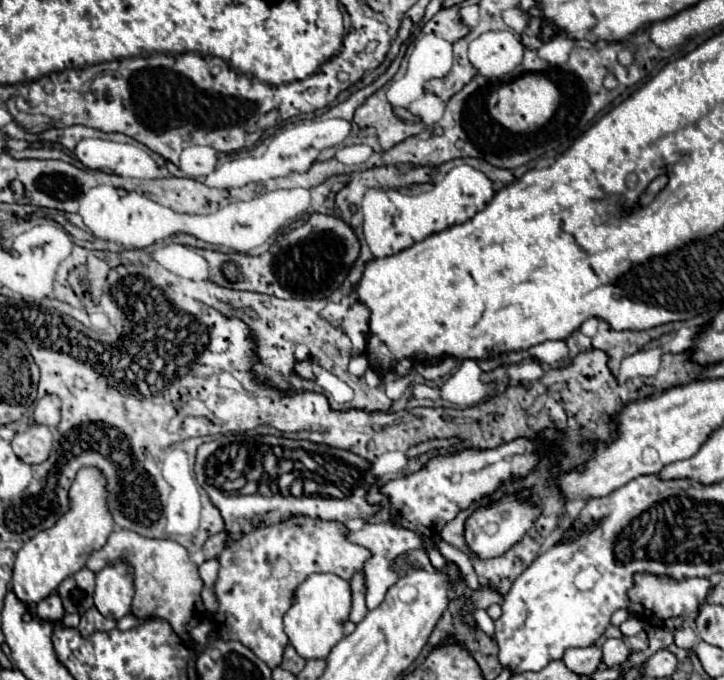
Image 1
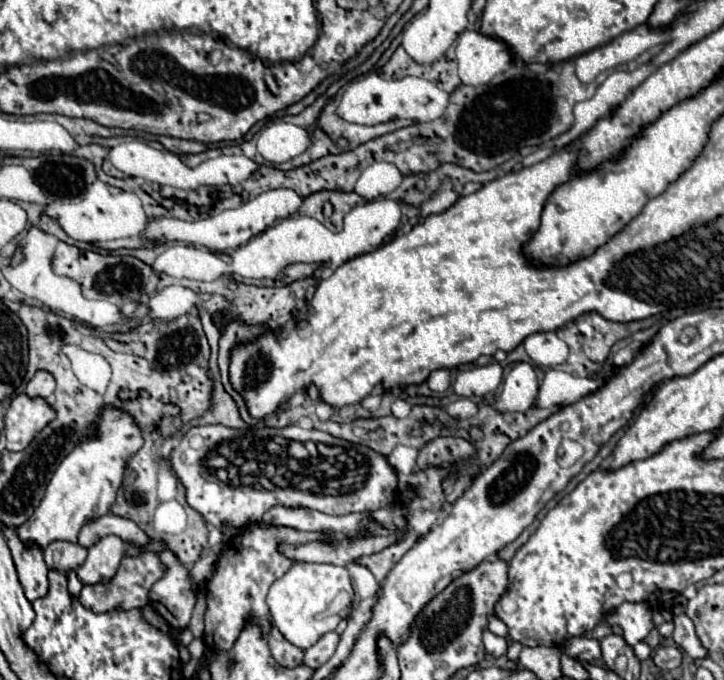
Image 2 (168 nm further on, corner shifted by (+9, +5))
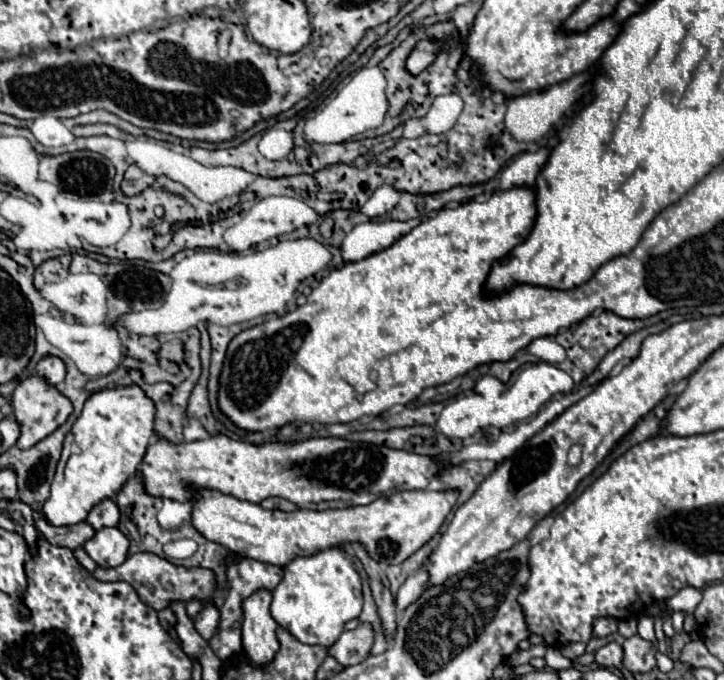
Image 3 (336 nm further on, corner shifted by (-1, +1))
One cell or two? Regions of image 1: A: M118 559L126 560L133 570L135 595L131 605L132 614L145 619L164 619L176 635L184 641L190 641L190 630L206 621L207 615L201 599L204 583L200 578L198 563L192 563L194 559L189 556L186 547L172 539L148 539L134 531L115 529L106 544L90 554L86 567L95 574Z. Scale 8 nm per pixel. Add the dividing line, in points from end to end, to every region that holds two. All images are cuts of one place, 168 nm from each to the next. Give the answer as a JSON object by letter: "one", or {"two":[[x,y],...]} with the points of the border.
{"A":"one"}

